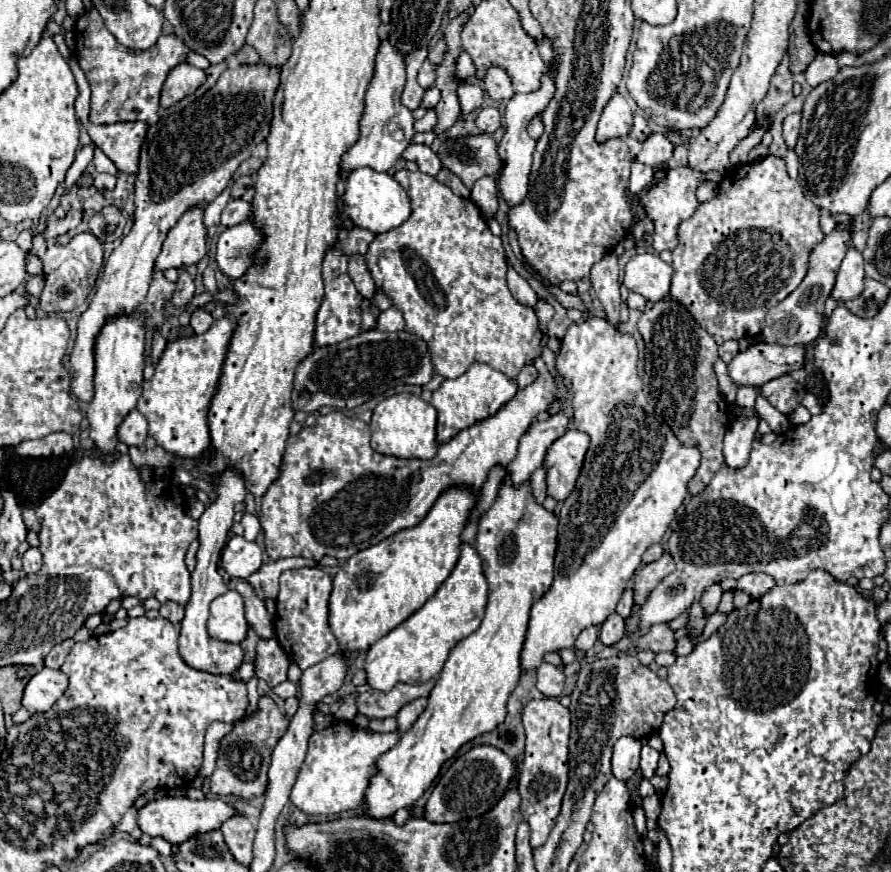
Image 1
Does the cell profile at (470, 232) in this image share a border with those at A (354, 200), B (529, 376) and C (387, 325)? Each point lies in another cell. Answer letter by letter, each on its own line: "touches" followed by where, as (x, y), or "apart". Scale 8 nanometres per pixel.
A: touches (410, 204)
B: touches (522, 369)
C: touches (401, 313)

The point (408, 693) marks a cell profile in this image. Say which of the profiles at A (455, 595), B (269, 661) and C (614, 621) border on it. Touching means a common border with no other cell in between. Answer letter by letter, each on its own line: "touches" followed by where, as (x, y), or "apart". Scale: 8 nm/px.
A: touches (403, 683)
B: apart
C: apart

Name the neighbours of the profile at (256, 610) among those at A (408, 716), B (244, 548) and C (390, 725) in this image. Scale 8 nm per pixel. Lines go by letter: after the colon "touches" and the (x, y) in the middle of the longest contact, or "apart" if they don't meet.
A: apart
B: touches (237, 577)
C: apart

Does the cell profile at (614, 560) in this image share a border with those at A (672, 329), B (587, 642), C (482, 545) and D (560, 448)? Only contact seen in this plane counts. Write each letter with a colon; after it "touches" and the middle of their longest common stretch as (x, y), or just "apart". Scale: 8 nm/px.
A: touches (673, 434)
B: touches (582, 631)
C: touches (541, 596)
D: touches (582, 461)

